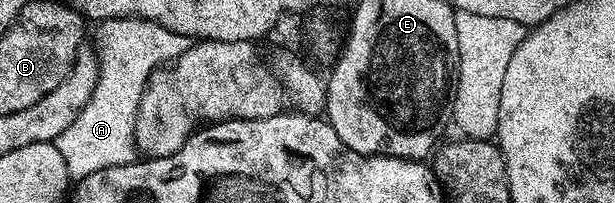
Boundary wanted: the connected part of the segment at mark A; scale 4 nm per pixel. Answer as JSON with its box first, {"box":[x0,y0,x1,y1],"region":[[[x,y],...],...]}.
{"box":[54,19,189,181],"region":[[[105,19],[95,31],[93,50],[99,60],[99,76],[87,104],[77,113],[77,117],[58,139],[54,140],[56,149],[65,159],[65,169],[72,180],[78,181],[117,165],[136,162],[135,119],[139,115],[139,102],[147,88],[151,75],[164,65],[179,58],[189,46],[188,36],[165,29],[148,19]]]}

